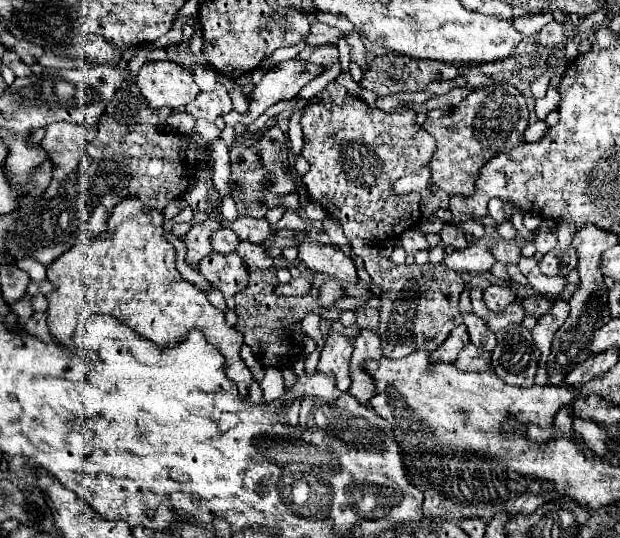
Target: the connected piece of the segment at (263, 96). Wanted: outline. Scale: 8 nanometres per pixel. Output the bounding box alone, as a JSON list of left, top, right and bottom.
[223,59,321,125]

